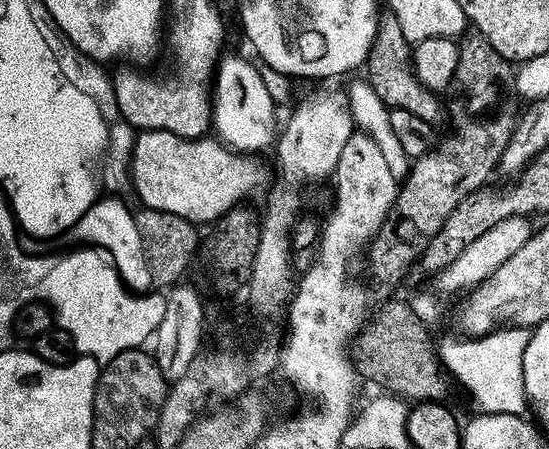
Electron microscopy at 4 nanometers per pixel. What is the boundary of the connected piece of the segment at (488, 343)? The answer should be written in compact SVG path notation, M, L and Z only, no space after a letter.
M503 327L485 337L477 338L474 349L462 349L458 353L458 361L454 361L454 369L458 375L454 378L464 392L470 396L470 401L475 405L478 413L517 413L527 412L527 403L524 389L524 351L528 347L531 330L526 327Z

